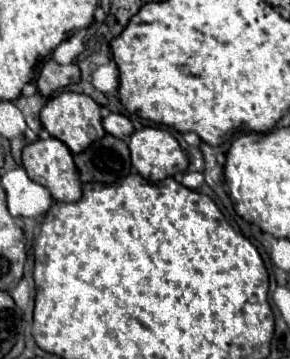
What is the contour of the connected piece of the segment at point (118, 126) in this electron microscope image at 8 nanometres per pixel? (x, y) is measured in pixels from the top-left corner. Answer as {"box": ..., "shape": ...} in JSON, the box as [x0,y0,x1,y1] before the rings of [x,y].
{"box":[104,114,134,140],"shape":[[[108,114],[108,116],[104,118],[104,130],[106,130],[108,134],[120,138],[120,140],[128,140],[128,138],[132,136],[132,132],[134,132],[134,126],[132,126],[132,122],[130,122],[126,116],[122,116],[122,114]]]}

